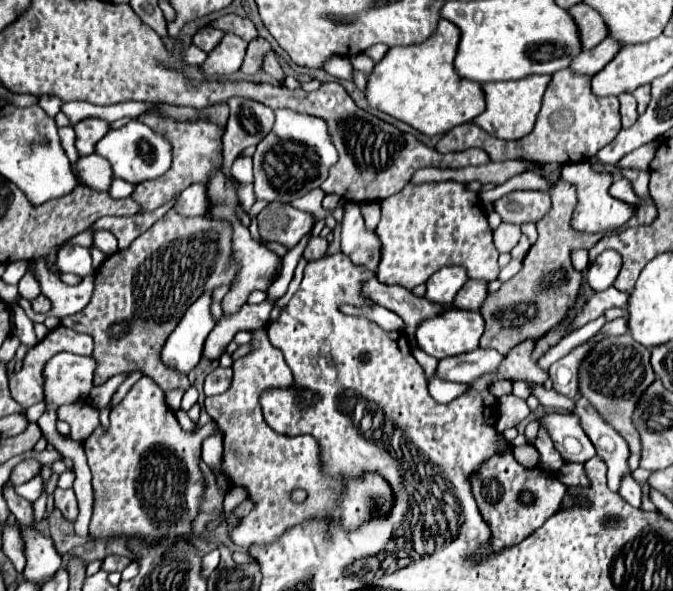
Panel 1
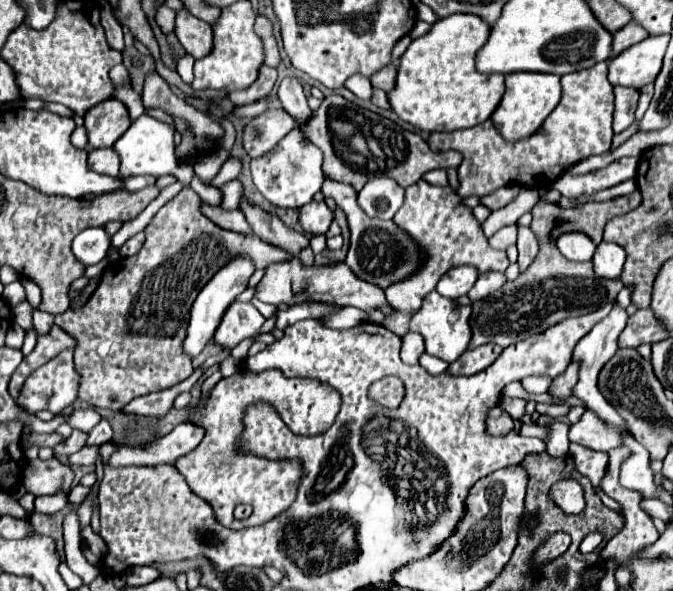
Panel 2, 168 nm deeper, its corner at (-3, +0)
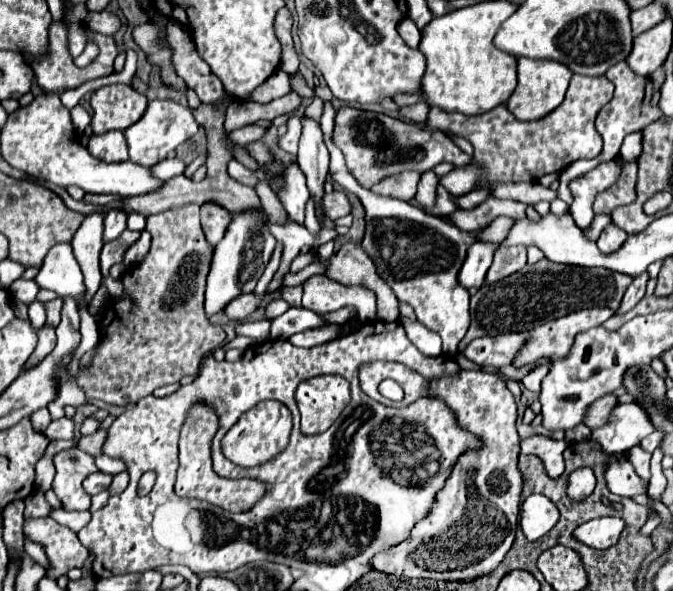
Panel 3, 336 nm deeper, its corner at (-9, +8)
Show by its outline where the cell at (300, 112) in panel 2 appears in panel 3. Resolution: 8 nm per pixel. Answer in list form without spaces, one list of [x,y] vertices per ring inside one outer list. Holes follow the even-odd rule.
[[[301,118],[301,124],[303,124],[303,134],[299,142],[297,164],[307,178],[307,188],[315,202],[315,216],[319,224],[323,224],[325,210],[321,206],[321,198],[325,194],[323,184],[325,184],[327,170],[329,170],[329,152],[323,144],[323,134],[321,134],[319,124],[311,118]]]

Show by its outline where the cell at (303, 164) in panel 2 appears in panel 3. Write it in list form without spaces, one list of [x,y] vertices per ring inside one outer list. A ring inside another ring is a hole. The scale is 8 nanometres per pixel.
[[[293,164],[283,172],[283,178],[285,178],[285,188],[279,194],[281,204],[287,210],[291,222],[305,226],[305,204],[309,200],[305,176],[303,172],[299,172],[299,166]]]

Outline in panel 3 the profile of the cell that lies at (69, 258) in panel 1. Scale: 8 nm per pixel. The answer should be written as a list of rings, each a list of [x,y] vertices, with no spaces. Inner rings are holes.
[[[107,210],[105,214],[105,242],[111,242],[121,236],[127,228],[127,214],[123,210]]]

